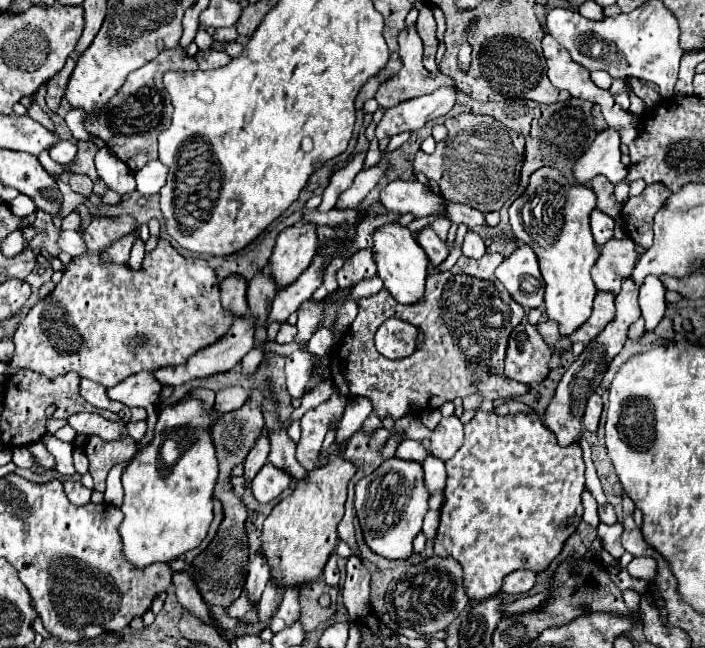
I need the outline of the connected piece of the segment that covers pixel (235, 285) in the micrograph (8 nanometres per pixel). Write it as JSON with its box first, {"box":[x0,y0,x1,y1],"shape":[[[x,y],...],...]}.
{"box":[220,277,246,317],"shape":[[[226,277],[220,281],[220,299],[226,313],[236,317],[246,317],[246,281],[240,277]]]}

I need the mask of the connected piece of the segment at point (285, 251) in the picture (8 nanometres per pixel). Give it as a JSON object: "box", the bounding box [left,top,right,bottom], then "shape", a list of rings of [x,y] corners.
{"box":[268,223,318,289],"shape":[[[298,223],[294,227],[286,227],[278,235],[274,253],[270,257],[268,275],[280,289],[288,287],[300,277],[304,269],[308,269],[314,259],[316,247],[318,239],[312,223]]]}

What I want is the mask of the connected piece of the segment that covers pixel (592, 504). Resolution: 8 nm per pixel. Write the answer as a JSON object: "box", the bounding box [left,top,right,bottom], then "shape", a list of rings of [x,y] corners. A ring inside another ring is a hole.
{"box":[582,491,600,527],"shape":[[[584,491],[582,495],[582,503],[584,503],[584,521],[590,525],[590,527],[598,527],[600,519],[598,519],[598,505],[596,505],[596,499],[590,495],[590,491]]]}

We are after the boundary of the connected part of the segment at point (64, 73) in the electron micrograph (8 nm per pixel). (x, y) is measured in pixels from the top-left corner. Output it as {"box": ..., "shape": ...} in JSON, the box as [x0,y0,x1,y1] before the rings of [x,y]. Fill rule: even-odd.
{"box":[46,59,76,113],"shape":[[[68,59],[66,65],[62,67],[62,71],[58,71],[50,81],[48,81],[48,93],[46,93],[46,105],[52,113],[58,111],[60,107],[60,101],[64,97],[64,91],[66,91],[66,85],[68,85],[68,79],[72,75],[76,67],[76,61],[74,59]]]}

